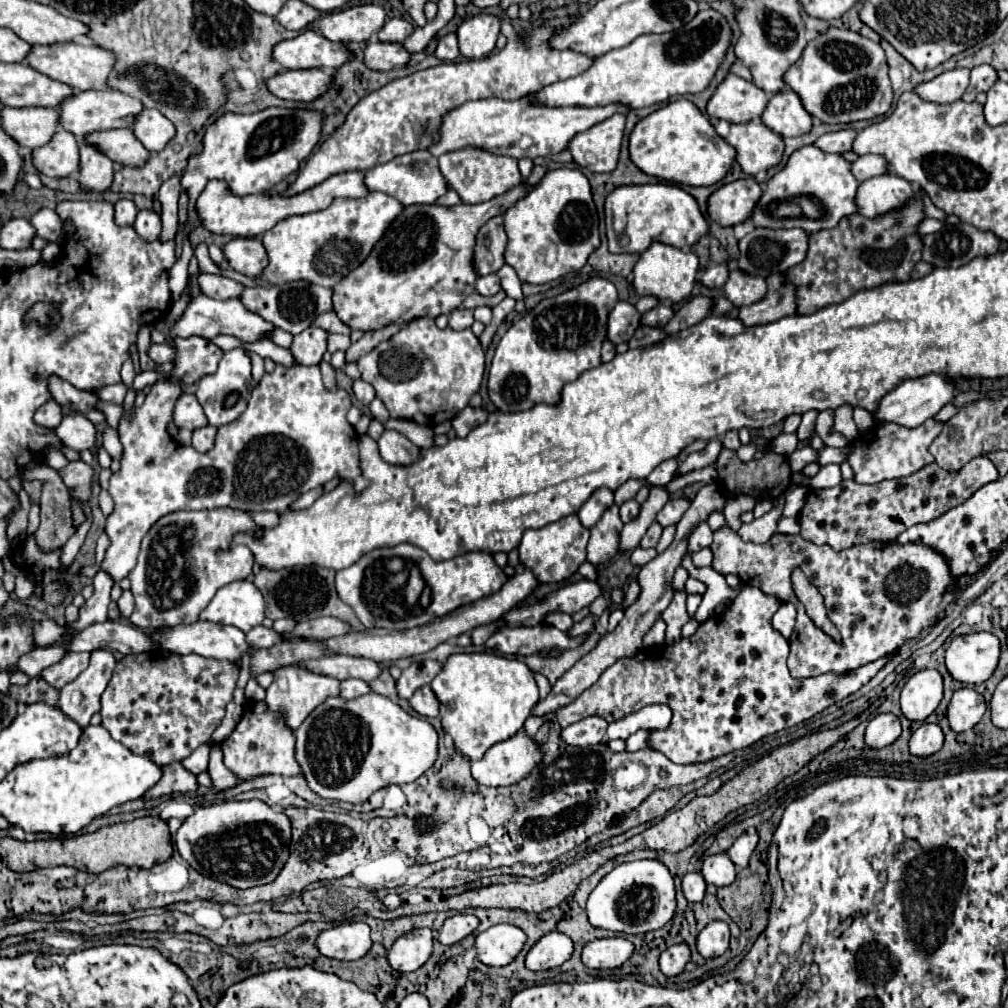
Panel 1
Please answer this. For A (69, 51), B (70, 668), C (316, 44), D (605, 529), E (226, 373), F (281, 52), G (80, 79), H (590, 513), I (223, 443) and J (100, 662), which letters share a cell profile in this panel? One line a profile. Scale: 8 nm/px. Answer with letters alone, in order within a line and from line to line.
A G
B
C F
D
E
H
I
J

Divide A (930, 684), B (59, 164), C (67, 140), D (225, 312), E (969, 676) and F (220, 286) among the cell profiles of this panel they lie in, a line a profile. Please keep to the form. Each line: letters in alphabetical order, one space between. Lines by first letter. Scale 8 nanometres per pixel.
A
B C
D
E
F

